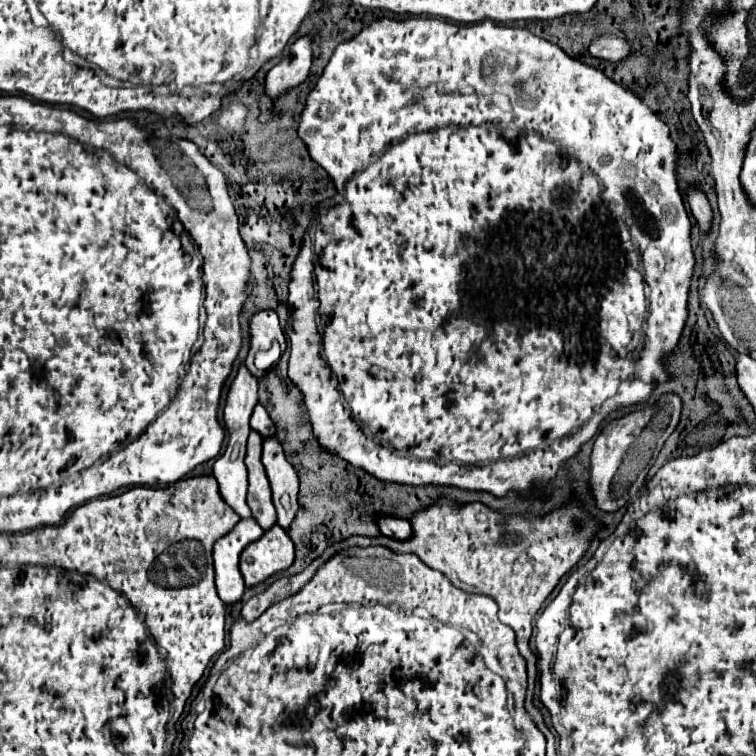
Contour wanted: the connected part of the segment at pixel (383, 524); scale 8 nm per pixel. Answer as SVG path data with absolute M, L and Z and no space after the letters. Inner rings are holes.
M377 515L375 523L379 527L379 531L387 537L409 537L409 521L407 519L399 519L399 517L391 517L391 515Z

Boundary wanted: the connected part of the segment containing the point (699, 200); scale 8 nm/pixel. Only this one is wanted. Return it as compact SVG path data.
M689 185L687 187L687 201L689 201L691 213L695 215L695 219L699 223L699 229L707 231L709 225L711 225L711 207L709 207L709 201L707 201L705 193L699 187Z

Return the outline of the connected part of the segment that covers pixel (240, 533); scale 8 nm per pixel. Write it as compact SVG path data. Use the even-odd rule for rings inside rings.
M249 517L241 519L225 537L217 539L213 545L213 565L215 565L215 587L223 603L235 603L241 599L245 581L239 571L239 555L245 545L257 541L263 529Z

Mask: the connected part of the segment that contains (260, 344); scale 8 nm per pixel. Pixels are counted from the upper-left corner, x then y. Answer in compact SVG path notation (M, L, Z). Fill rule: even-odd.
M275 313L273 315L251 315L251 319L249 319L249 353L247 353L245 365L255 377L263 375L263 371L259 371L253 363L255 353L259 349L269 349L273 341L279 341L281 349L285 349L285 337L279 327L277 315Z

